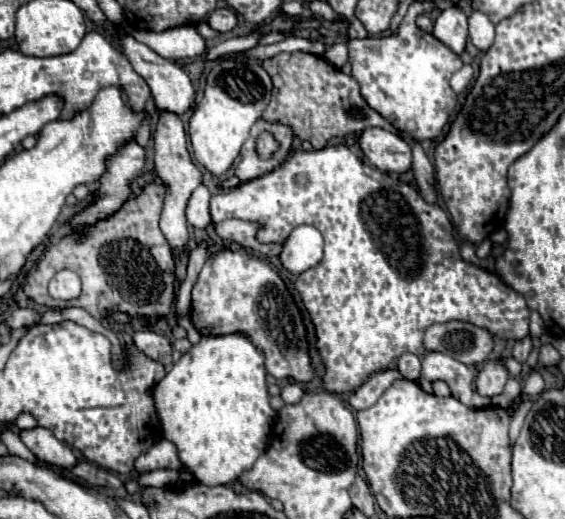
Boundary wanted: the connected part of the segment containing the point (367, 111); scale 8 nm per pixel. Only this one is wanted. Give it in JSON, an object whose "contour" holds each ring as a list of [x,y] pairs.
{"contour":[[[280,53],[276,57],[264,59],[262,67],[274,81],[272,99],[262,113],[264,121],[282,123],[292,129],[294,137],[310,141],[314,149],[324,149],[330,139],[344,139],[350,133],[362,133],[366,127],[382,127],[412,145],[412,173],[424,199],[436,203],[434,193],[434,167],[426,157],[420,143],[408,133],[396,129],[378,111],[374,111],[360,95],[360,85],[352,75],[342,73],[338,67],[328,63],[324,57],[308,53]]]}

